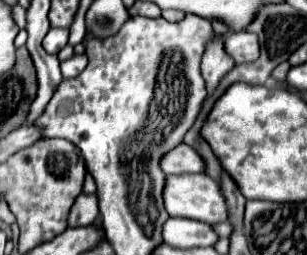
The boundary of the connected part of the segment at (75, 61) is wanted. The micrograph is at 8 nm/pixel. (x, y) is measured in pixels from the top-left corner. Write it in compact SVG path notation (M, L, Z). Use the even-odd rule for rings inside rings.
M73 56L65 62L61 62L61 74L63 78L75 78L77 74L81 74L81 70L85 70L87 66L87 56Z

